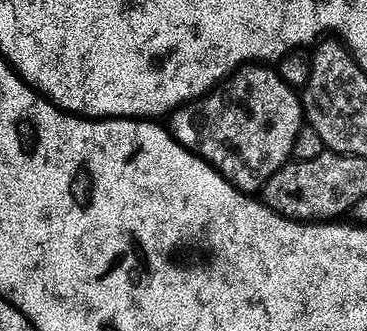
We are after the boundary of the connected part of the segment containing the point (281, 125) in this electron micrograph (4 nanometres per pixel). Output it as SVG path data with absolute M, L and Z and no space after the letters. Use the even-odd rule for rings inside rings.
M261 70L245 73L224 82L208 97L190 101L174 111L167 128L184 149L205 158L242 193L256 194L289 164L299 131L306 124L305 107L298 90L286 88L282 82Z

